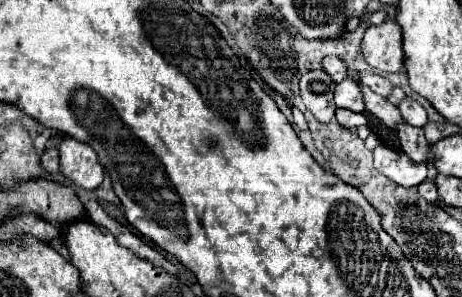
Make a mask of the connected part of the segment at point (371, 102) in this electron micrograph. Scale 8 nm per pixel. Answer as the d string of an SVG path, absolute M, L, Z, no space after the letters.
M361 85L361 91L363 91L363 97L365 97L367 111L369 111L371 115L375 115L377 119L381 119L391 131L397 131L397 127L399 127L401 123L405 123L403 117L399 115L399 109L397 109L395 105L391 105L385 97L375 95L375 93L373 93L369 87L365 87L365 85Z

